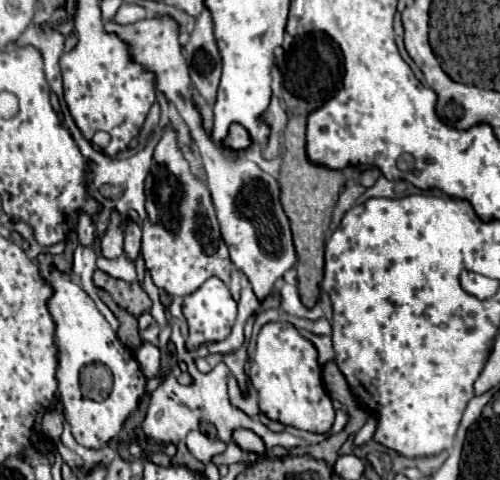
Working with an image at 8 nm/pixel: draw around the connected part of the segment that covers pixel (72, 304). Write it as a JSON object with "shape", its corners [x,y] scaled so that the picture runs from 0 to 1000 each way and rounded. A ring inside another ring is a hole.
{"shape":[[[106,563],[102,596],[106,596],[106,621],[98,625],[98,646],[114,675],[110,700],[118,729],[118,767],[114,767],[118,833],[130,846],[130,875],[138,879],[150,917],[170,933],[198,938],[242,900],[246,879],[274,850],[278,825],[290,821],[294,788],[282,775],[270,738],[238,713],[218,671],[194,646],[190,629],[174,617],[174,608],[162,604],[162,596],[146,592],[134,575],[126,575],[114,563]],[[182,754],[202,754],[226,775],[226,813],[222,825],[210,829],[210,838],[186,838],[162,825],[158,771]]]}

